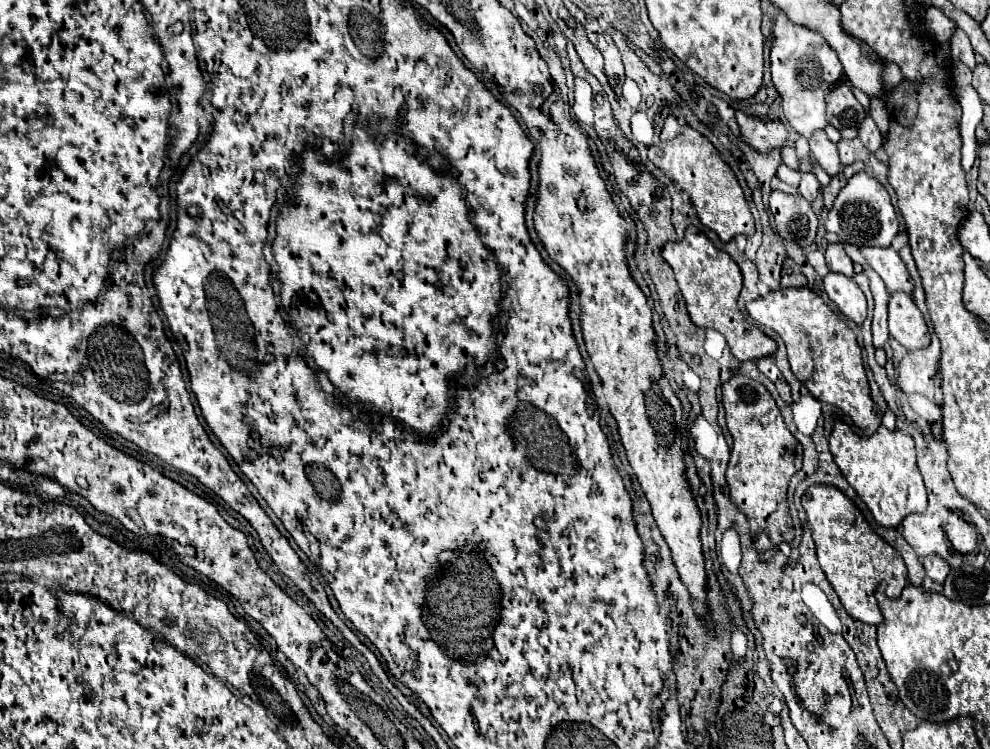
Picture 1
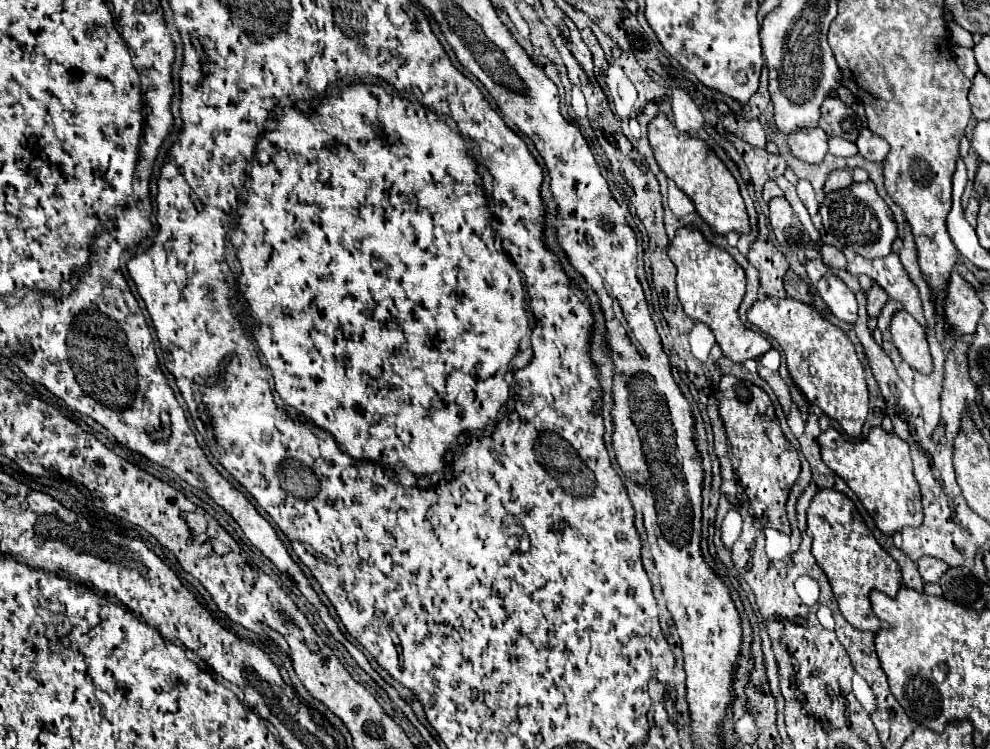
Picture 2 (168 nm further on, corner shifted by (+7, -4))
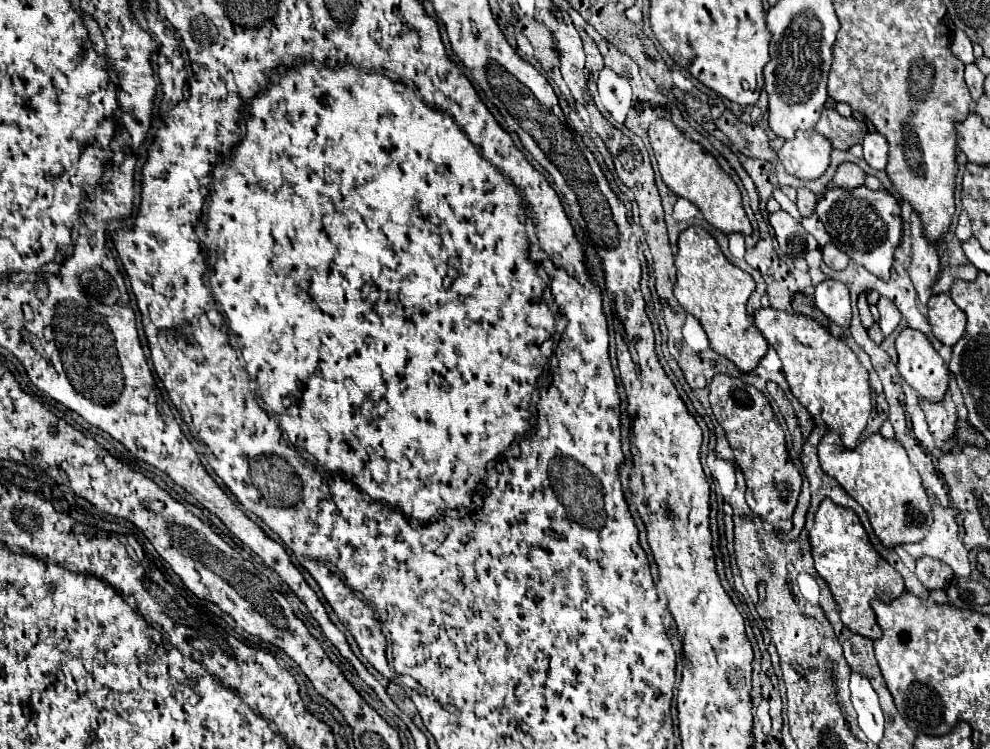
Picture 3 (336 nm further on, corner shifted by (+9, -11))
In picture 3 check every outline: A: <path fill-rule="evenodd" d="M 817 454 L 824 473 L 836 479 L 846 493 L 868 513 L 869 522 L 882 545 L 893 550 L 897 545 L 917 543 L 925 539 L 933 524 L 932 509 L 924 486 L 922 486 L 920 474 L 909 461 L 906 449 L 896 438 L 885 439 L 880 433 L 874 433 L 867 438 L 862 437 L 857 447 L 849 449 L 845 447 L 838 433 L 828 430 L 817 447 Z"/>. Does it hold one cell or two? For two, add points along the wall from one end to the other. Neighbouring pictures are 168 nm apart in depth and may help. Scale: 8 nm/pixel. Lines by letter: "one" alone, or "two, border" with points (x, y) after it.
A: one

